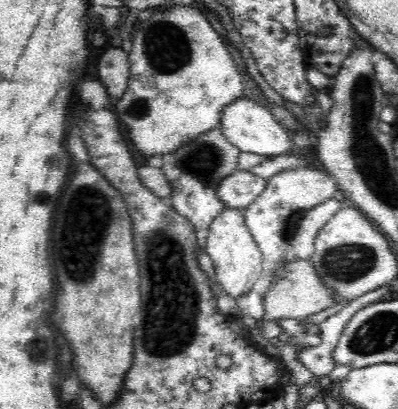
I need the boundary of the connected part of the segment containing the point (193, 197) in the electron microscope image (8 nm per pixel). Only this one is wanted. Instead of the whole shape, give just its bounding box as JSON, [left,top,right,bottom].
[161,127,240,251]

